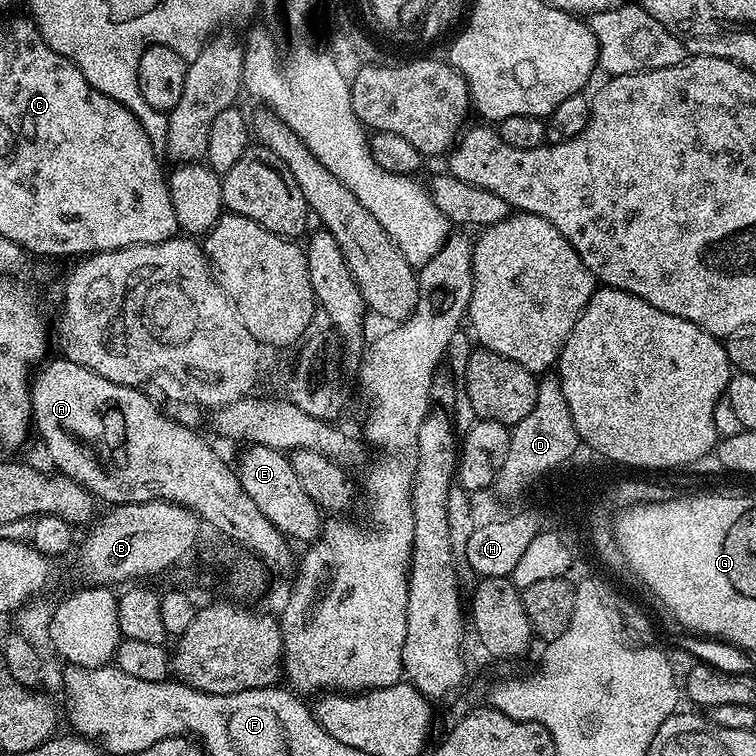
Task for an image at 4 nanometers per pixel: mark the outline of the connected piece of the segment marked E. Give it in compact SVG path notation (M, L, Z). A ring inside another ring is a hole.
M254 444L245 447L240 456L238 475L242 482L242 490L250 494L250 498L274 522L279 532L283 532L289 541L304 540L311 542L319 537L322 527L322 511L310 496L306 494L299 478L294 474L289 457L279 448Z

